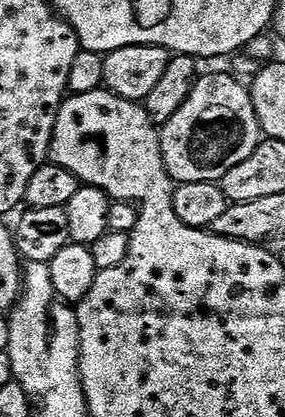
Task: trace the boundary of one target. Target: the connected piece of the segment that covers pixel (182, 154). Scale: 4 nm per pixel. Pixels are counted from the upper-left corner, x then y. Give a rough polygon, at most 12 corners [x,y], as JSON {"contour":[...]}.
{"contour":[[201,76],[161,124],[175,184],[218,183],[263,134],[247,84]]}

